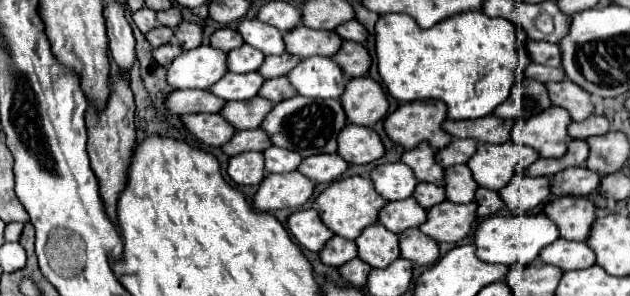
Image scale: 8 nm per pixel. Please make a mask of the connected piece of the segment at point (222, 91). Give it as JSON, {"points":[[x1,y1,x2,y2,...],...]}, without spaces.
{"points":[[227,73,223,75,215,85,211,85,211,93,215,97,221,97,223,101,247,101,257,95,257,91,263,85,263,77,259,73]]}

